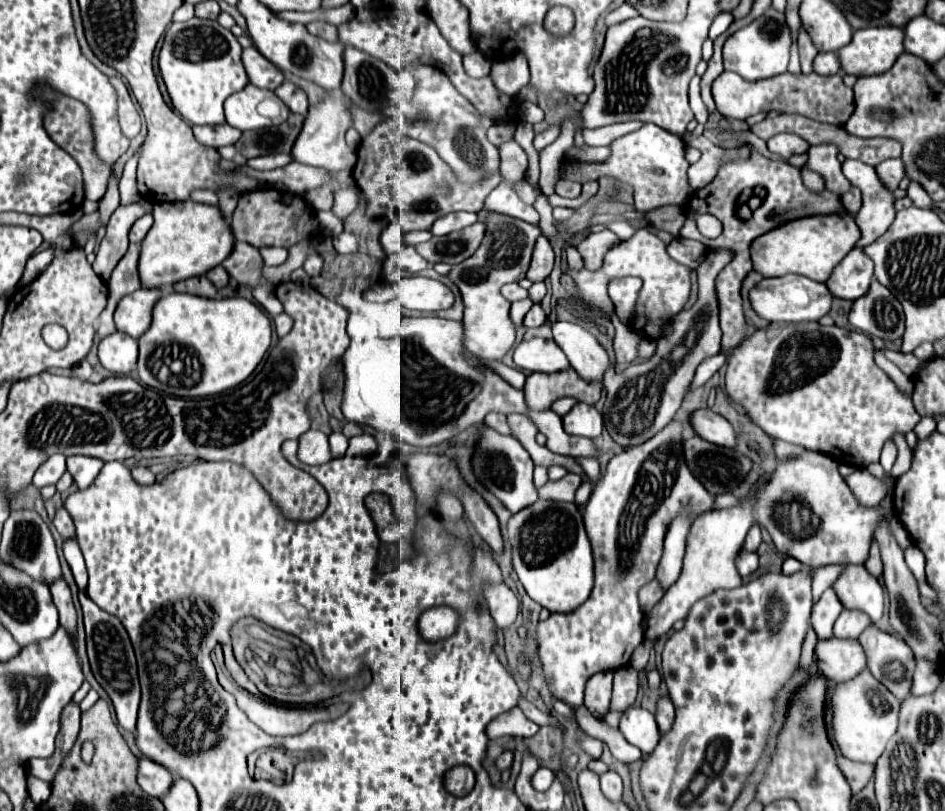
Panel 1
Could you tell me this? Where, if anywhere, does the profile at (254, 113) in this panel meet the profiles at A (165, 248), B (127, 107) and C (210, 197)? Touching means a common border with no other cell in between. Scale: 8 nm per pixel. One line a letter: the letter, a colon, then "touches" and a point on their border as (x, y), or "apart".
A: apart
B: apart
C: apart

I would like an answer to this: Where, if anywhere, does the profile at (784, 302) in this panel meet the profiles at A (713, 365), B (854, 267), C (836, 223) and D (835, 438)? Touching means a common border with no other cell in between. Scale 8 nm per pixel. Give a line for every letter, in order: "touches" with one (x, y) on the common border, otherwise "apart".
A: apart
B: touches (829, 290)
C: touches (796, 274)
D: touches (794, 322)

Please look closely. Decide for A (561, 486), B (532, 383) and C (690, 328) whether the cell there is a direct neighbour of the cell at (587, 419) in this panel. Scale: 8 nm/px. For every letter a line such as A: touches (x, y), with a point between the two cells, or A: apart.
A: apart
B: touches (587, 403)
C: touches (603, 419)

